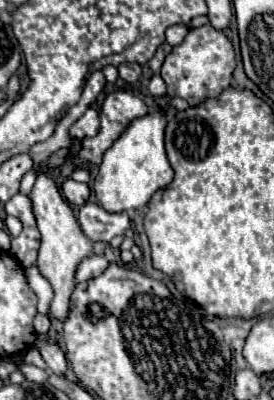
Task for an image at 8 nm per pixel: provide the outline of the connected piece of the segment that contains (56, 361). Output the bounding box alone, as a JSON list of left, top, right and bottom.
[35,336,67,376]

